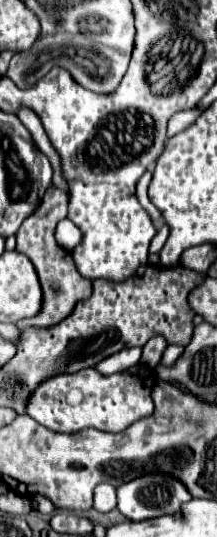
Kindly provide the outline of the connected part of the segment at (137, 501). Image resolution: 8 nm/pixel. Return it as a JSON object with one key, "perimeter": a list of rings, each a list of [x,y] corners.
{"perimeter":[[[155,473],[117,487],[117,499],[117,509],[129,521],[145,521],[179,513],[181,505],[191,501],[191,495],[177,479]]]}

